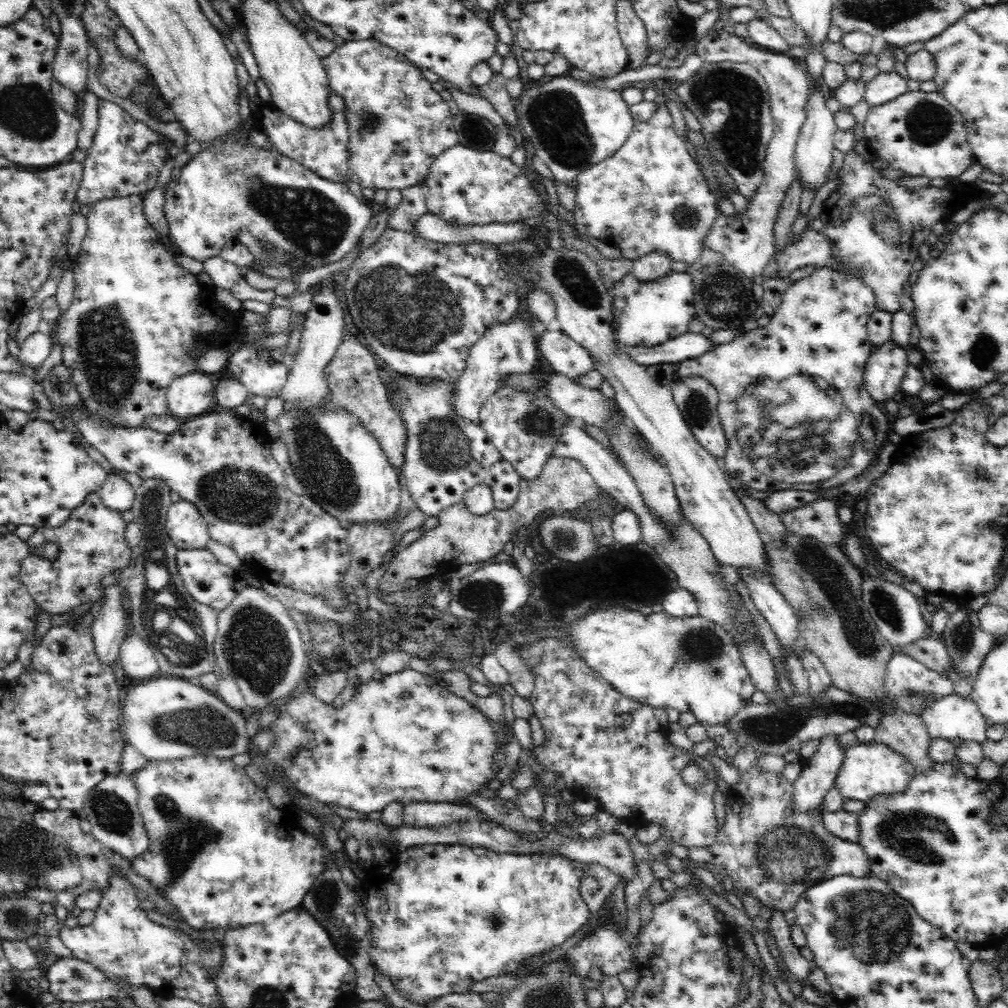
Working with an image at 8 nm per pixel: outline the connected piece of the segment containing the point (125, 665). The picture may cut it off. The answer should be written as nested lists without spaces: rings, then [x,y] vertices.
[[[138,635],[122,641],[119,650],[119,666],[127,677],[150,678],[159,670],[159,663],[154,652],[142,642]]]

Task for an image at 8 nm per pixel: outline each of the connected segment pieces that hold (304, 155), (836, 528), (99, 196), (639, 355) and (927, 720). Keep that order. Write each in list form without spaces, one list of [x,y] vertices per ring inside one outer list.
[[[331,94],[326,99],[326,106],[330,113],[328,122],[322,126],[312,126],[312,128],[296,121],[276,109],[272,102],[262,102],[256,110],[251,113],[251,117],[258,122],[260,131],[269,140],[272,148],[280,154],[286,155],[308,170],[316,173],[320,178],[330,182],[344,184],[348,172],[348,124],[345,123],[345,114],[342,110],[345,107],[342,98],[338,94]]]
[[[818,497],[779,515],[784,529],[800,538],[814,538],[824,546],[844,546],[845,534],[836,500]]]
[[[103,98],[97,100],[98,122],[92,146],[83,162],[83,182],[75,200],[90,206],[105,198],[124,198],[152,191],[158,183],[160,168],[168,153],[158,144],[158,133],[134,119],[118,104]]]
[[[686,332],[664,342],[664,344],[650,348],[622,348],[628,357],[632,357],[636,363],[645,367],[651,364],[662,364],[663,362],[671,362],[676,364],[685,360],[698,358],[702,354],[706,354],[708,350],[714,350],[716,344],[712,342],[710,337],[695,333]]]
[[[954,690],[919,714],[930,737],[960,738],[963,741],[984,742],[988,721],[976,701]]]

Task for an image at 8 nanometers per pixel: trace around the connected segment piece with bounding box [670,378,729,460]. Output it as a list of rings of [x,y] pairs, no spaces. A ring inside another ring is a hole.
[[[686,378],[684,383],[672,382],[670,386],[676,405],[679,407],[682,417],[690,426],[692,435],[713,457],[717,460],[723,460],[726,457],[729,444],[717,412],[719,401],[716,389],[701,378]]]

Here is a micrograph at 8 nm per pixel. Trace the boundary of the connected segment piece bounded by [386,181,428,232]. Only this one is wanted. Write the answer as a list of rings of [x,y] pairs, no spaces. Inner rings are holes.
[[[418,181],[418,184],[414,186],[403,189],[401,193],[402,199],[398,207],[392,210],[392,214],[390,214],[386,224],[392,230],[410,232],[413,220],[420,218],[425,212],[428,212],[427,195],[421,181]]]

